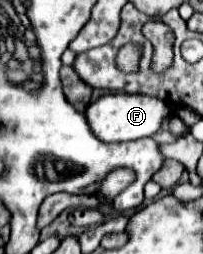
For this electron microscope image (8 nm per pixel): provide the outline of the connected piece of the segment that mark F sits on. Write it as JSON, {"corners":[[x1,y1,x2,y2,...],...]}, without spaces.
{"corners":[[107,93,107,95,101,95,95,103,91,103,85,111,91,131,95,133,95,137,99,137,105,143,151,137,161,129,169,113,171,109,167,107,165,101,151,95,141,95,141,93]]}

